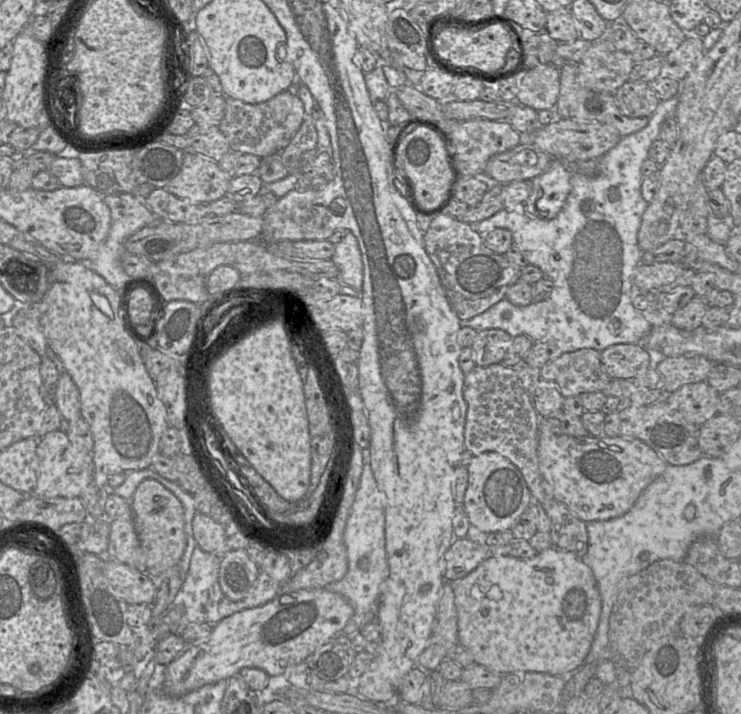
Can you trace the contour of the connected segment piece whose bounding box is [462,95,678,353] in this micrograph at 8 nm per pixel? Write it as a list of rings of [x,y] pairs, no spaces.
[[[678,95],[668,100],[661,100],[643,129],[621,137],[615,147],[597,159],[598,173],[596,176],[589,177],[572,172],[570,193],[555,218],[539,219],[528,212],[525,204],[520,203],[514,209],[503,208],[490,218],[473,224],[474,230],[481,236],[498,228],[509,230],[513,236],[514,246],[525,257],[528,264],[540,268],[545,277],[553,282],[553,290],[548,299],[532,302],[527,306],[516,306],[504,298],[485,312],[468,321],[462,321],[462,326],[471,327],[477,332],[500,329],[513,338],[526,335],[533,342],[552,342],[563,353],[585,348],[601,352],[615,344],[637,344],[644,340],[653,326],[632,304],[633,275],[641,263],[643,253],[638,245],[638,231],[648,205],[641,193],[643,178],[641,167],[648,158],[651,144],[659,138],[662,122],[668,117],[675,116],[677,104]]]

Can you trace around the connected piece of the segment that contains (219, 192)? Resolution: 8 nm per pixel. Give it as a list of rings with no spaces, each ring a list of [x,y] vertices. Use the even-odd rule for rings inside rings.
[[[185,152],[179,173],[165,189],[180,199],[210,204],[227,195],[230,179],[217,162],[196,152]]]

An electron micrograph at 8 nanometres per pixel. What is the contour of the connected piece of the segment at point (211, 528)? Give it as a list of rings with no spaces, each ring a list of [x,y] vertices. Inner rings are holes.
[[[200,512],[193,518],[192,528],[197,545],[208,553],[217,553],[228,538],[222,524]]]

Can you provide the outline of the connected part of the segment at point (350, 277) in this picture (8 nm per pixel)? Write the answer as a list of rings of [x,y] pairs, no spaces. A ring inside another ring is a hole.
[[[348,232],[344,239],[335,245],[331,259],[339,269],[339,281],[361,291],[363,285],[363,262],[356,237]]]

